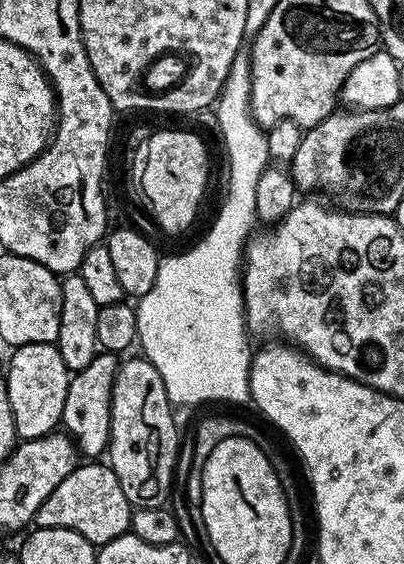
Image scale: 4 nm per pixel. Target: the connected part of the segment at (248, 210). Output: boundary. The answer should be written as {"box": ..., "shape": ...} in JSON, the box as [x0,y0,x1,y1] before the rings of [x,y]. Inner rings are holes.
{"box":[136,48,272,406],"shape":[[[243,48],[238,51],[236,60],[232,60],[232,68],[228,72],[226,82],[222,85],[222,93],[218,96],[216,103],[218,109],[218,130],[222,133],[222,142],[226,145],[226,162],[230,165],[230,179],[226,182],[226,195],[222,198],[222,207],[218,210],[218,215],[214,218],[214,223],[210,226],[210,231],[195,244],[191,250],[186,250],[183,254],[174,254],[171,258],[163,257],[158,263],[156,272],[156,284],[148,288],[148,292],[141,295],[136,303],[137,311],[137,345],[142,345],[141,353],[160,372],[160,380],[164,380],[164,388],[168,392],[171,403],[178,406],[198,406],[201,402],[242,402],[250,398],[250,360],[252,349],[250,350],[251,339],[248,337],[246,329],[246,305],[242,303],[242,279],[240,271],[244,265],[244,251],[246,243],[249,242],[251,234],[255,233],[258,213],[256,212],[256,184],[260,184],[260,176],[265,172],[266,167],[271,165],[272,159],[268,152],[268,140],[266,130],[254,121],[250,114],[250,52]]]}

